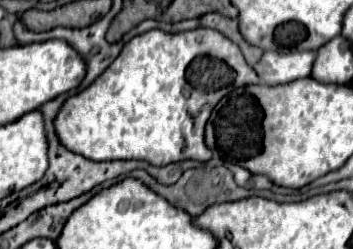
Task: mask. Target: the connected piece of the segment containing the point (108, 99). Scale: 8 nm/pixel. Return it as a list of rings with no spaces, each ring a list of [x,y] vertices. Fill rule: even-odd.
[[[198,27],[184,33],[154,29],[132,37],[90,87],[64,101],[54,119],[58,141],[72,153],[92,161],[140,159],[154,167],[186,159],[208,161],[212,151],[204,145],[204,125],[212,109],[202,109],[202,91],[194,89],[184,77],[188,63],[200,55],[214,55],[226,61],[236,71],[234,87],[260,81],[244,61],[238,45],[214,29]]]

